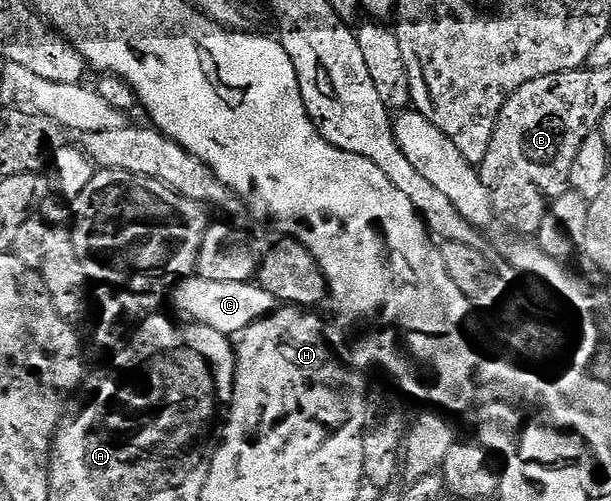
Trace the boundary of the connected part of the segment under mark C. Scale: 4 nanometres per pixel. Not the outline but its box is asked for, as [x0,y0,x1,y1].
[171,274,277,338]

